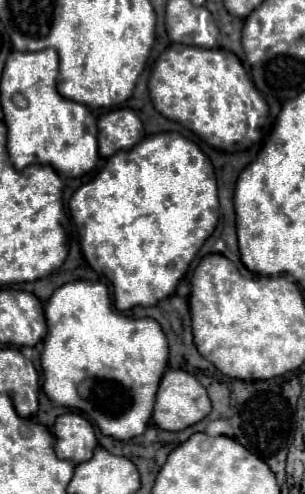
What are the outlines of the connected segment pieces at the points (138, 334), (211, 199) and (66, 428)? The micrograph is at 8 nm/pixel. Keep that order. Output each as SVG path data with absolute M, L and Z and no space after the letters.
M76 280L60 286L46 304L48 336L44 340L42 370L44 370L44 392L58 404L78 408L86 418L94 420L102 434L130 440L140 436L152 416L152 406L160 378L168 364L168 342L160 324L152 318L126 318L112 308L106 284Z
M160 132L154 136L144 138L142 142L138 142L132 150L120 150L116 152L112 158L106 160L104 170L88 184L80 186L74 196L70 198L70 216L78 228L80 234L80 242L82 242L82 254L86 258L86 262L92 266L92 270L96 270L98 274L104 274L112 286L114 286L114 306L116 310L124 312L130 310L134 306L156 306L160 300L172 296L176 292L178 282L182 280L182 276L186 274L190 262L194 260L194 256L198 254L198 250L202 248L204 240L214 232L216 222L218 222L218 214L220 214L220 204L218 204L218 188L216 188L216 176L214 176L214 168L212 162L208 160L208 156L188 138L184 138L182 134L174 134L174 132Z
M78 412L58 416L54 424L54 436L56 436L56 456L70 460L74 464L92 458L92 452L98 444L92 424Z

